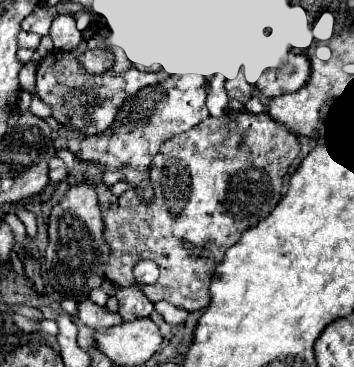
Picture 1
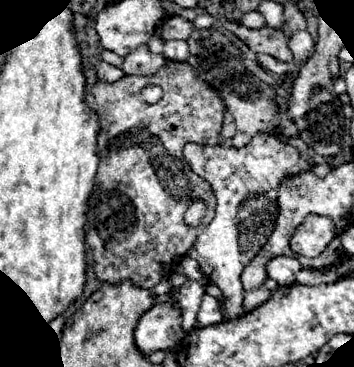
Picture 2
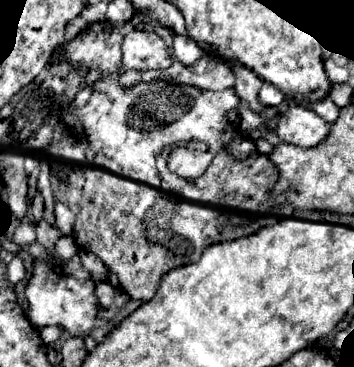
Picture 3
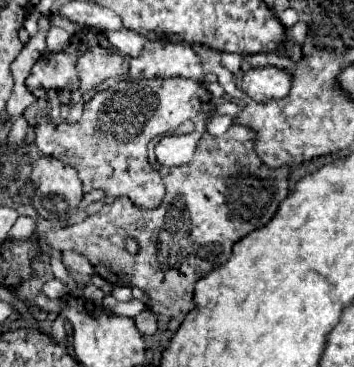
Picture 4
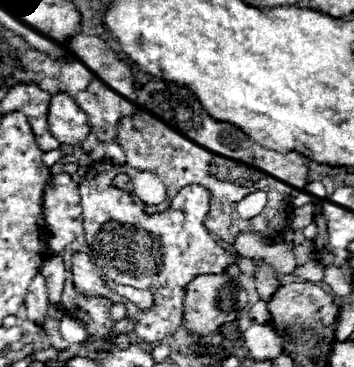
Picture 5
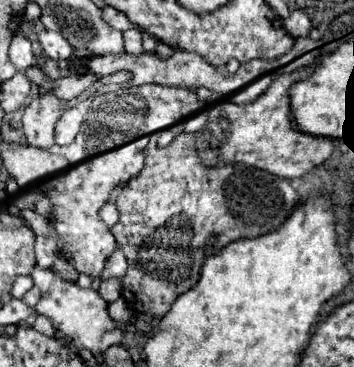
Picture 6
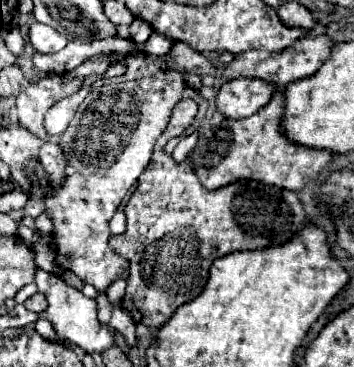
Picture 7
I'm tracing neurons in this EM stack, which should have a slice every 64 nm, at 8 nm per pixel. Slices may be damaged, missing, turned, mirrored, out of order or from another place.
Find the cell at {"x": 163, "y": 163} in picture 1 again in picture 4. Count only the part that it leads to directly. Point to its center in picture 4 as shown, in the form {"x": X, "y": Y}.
{"x": 226, "y": 192}

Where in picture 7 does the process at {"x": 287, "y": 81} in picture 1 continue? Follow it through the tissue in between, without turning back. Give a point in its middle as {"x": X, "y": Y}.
{"x": 239, "y": 99}

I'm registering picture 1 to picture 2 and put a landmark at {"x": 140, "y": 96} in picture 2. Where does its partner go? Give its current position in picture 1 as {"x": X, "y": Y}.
{"x": 156, "y": 276}

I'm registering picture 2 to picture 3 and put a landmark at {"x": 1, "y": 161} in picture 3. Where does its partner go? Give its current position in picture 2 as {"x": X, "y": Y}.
{"x": 279, "y": 35}

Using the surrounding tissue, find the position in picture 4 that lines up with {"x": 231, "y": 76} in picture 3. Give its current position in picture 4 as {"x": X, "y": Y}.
{"x": 186, "y": 55}

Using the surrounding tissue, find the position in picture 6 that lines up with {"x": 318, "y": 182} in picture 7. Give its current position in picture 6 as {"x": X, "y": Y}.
{"x": 314, "y": 175}

